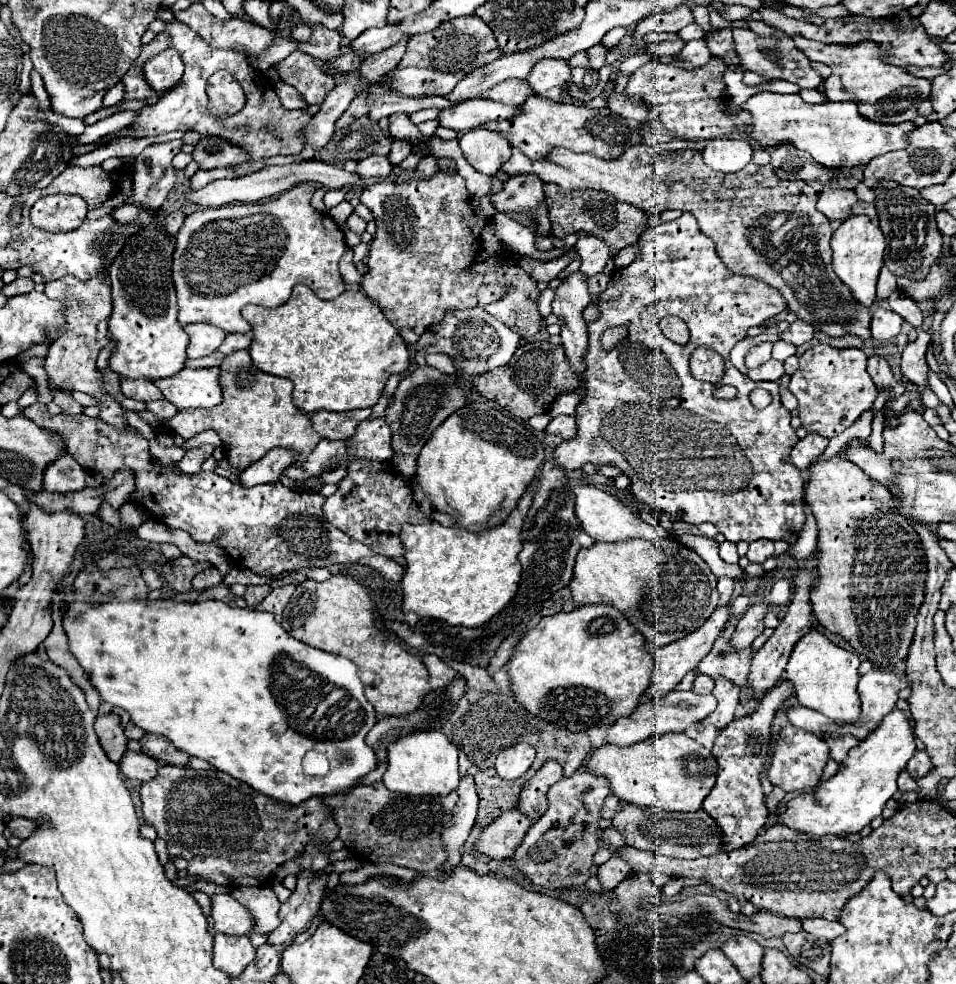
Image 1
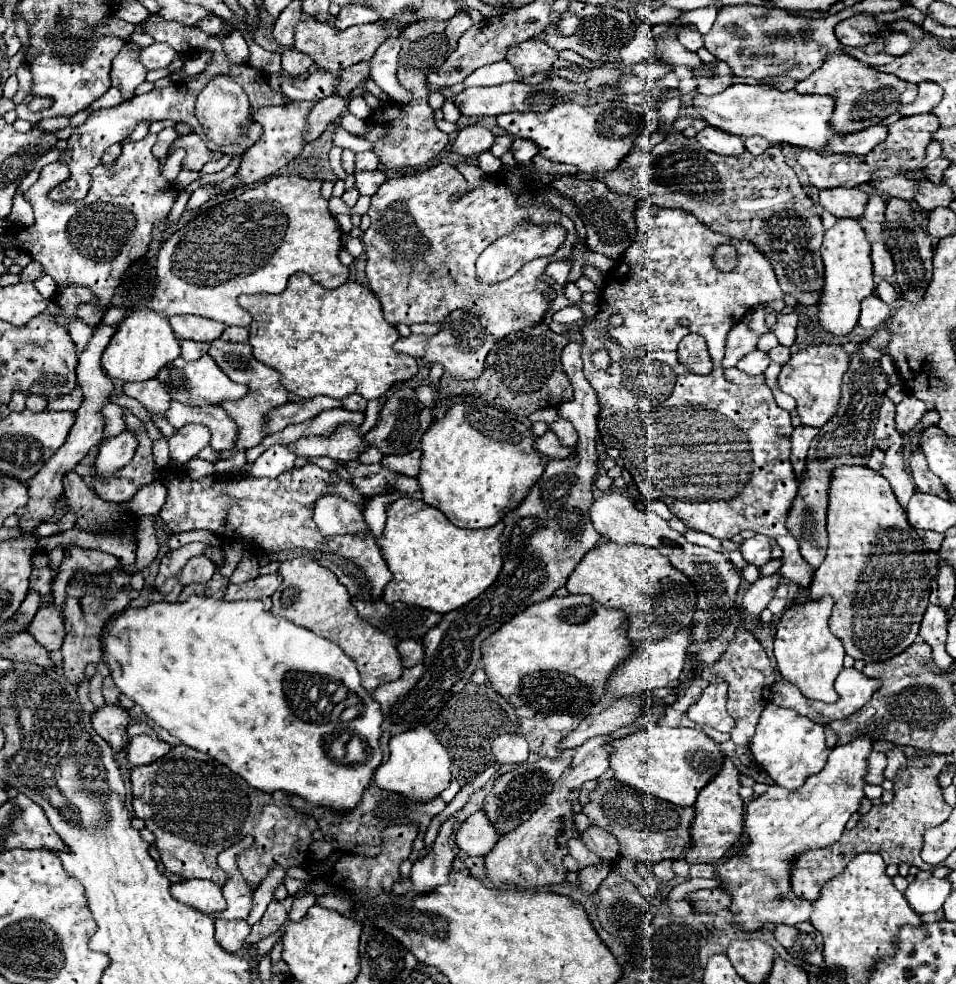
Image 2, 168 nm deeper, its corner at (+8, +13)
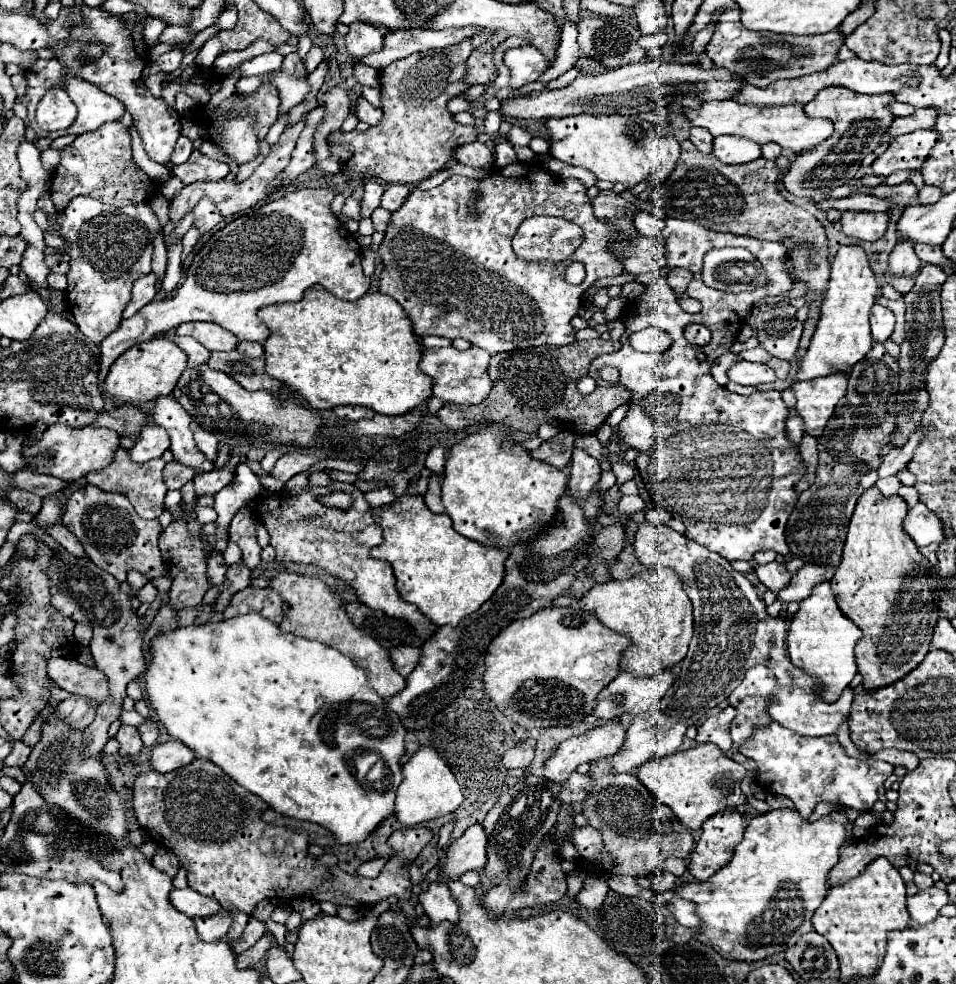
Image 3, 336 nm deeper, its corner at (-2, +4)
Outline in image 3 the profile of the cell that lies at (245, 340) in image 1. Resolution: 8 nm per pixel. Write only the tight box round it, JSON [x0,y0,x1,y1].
[237,342,263,358]

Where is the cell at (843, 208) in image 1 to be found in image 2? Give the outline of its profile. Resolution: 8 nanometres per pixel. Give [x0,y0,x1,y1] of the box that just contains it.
[819,187,867,219]

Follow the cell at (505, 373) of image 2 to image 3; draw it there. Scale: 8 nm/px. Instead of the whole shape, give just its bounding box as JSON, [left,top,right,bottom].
[437,340,631,434]

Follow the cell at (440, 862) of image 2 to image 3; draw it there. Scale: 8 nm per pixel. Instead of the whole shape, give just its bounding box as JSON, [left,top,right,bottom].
[419,876,459,926]

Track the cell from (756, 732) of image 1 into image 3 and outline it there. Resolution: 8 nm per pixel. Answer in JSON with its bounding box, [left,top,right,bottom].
[689,810,743,880]

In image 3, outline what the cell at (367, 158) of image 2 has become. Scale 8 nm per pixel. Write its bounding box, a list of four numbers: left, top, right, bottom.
[361,176,387,218]

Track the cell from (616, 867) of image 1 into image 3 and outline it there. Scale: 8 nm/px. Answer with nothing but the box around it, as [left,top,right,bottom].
[575,876,609,910]

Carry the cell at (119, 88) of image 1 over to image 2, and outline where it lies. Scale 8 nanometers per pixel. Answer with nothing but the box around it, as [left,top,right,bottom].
[111,41,147,99]

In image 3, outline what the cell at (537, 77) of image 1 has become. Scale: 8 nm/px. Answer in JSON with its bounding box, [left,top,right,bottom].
[503,44,547,88]

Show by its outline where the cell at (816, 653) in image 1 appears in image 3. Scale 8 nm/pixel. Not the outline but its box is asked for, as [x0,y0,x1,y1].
[787,582,861,702]

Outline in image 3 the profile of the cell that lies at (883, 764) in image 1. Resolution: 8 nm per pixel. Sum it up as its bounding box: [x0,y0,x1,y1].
[673,810,845,962]

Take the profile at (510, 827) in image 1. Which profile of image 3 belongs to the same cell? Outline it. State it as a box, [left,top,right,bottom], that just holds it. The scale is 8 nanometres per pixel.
[437,824,487,880]

